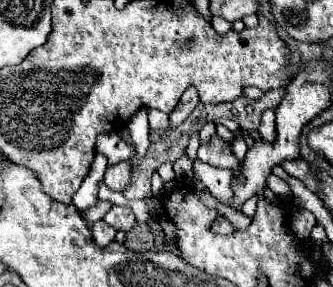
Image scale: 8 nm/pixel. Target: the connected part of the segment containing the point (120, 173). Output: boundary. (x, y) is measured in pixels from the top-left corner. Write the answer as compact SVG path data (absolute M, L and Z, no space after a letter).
M119 162L115 166L109 166L105 172L105 184L113 192L123 192L125 186L129 184L129 164Z

